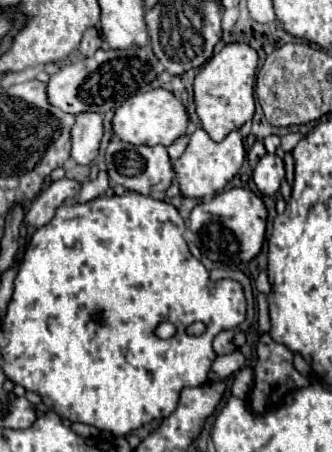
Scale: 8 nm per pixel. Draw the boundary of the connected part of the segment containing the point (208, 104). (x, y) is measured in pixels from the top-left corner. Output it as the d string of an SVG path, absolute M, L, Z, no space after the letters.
M228 44L214 54L194 78L194 104L202 128L214 142L220 142L228 132L252 120L254 114L254 82L258 54L248 44Z

